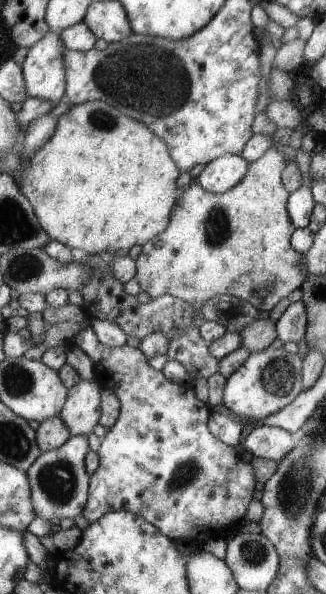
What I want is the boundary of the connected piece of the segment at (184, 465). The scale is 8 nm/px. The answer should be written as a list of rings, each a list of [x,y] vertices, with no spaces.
[[[91,326],[82,328],[78,333],[75,333],[72,341],[75,342],[75,347],[81,350],[81,352],[84,352],[92,360],[95,381],[105,390],[113,391],[120,402],[117,420],[106,429],[106,434],[101,438],[99,448],[97,448],[96,455],[98,458],[98,465],[88,476],[86,503],[83,510],[80,512],[81,516],[85,518],[87,523],[92,523],[98,518],[101,518],[102,514],[110,513],[112,510],[123,509],[131,511],[134,515],[143,517],[147,522],[157,527],[172,541],[195,549],[200,549],[210,538],[217,538],[219,536],[224,537],[225,532],[223,532],[223,530],[231,530],[231,528],[245,516],[245,510],[247,510],[247,506],[249,506],[249,502],[251,502],[251,494],[253,494],[255,474],[252,471],[250,463],[243,461],[232,446],[223,444],[216,439],[214,435],[209,434],[210,430],[207,430],[207,426],[205,426],[205,424],[208,424],[207,416],[209,416],[209,410],[205,408],[205,404],[203,404],[202,401],[195,398],[192,383],[185,382],[176,384],[169,381],[160,370],[155,370],[150,365],[146,355],[144,355],[138,347],[133,348],[128,345],[123,345],[117,348],[111,348],[103,346],[96,338]]]

